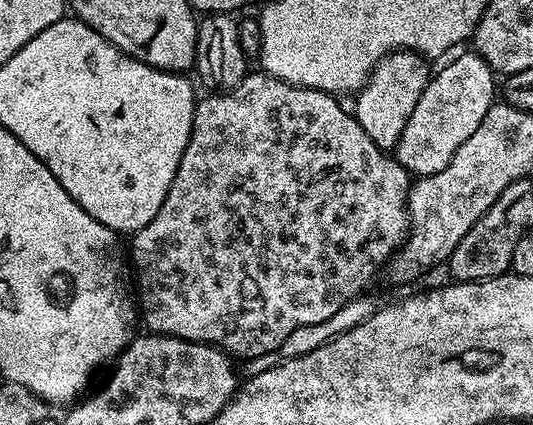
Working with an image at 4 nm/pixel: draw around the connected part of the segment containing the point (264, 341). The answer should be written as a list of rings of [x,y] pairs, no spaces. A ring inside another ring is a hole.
[[[264,71],[250,72],[241,82],[228,91],[213,91],[208,95],[210,97],[200,98],[195,107],[193,116],[193,126],[187,147],[183,151],[183,159],[179,159],[179,171],[175,171],[175,179],[171,179],[171,187],[167,191],[167,199],[163,199],[163,207],[159,207],[159,212],[155,214],[155,219],[147,223],[140,231],[132,234],[133,249],[131,245],[131,265],[135,270],[135,297],[139,302],[139,317],[150,334],[163,337],[178,337],[184,341],[201,341],[204,345],[215,345],[219,349],[224,349],[230,357],[234,359],[248,359],[250,357],[267,355],[268,352],[275,352],[284,340],[287,339],[291,331],[296,328],[306,327],[311,324],[323,323],[330,319],[341,307],[348,301],[355,300],[366,292],[365,289],[373,281],[373,276],[377,272],[384,270],[388,266],[390,257],[400,249],[405,238],[409,236],[409,187],[411,184],[411,174],[409,174],[397,161],[396,156],[390,155],[386,150],[373,142],[371,135],[363,131],[363,127],[358,123],[353,113],[343,111],[340,100],[332,93],[324,93],[318,89],[304,89],[301,85],[292,85],[286,81],[280,81],[279,78],[271,76]]]

